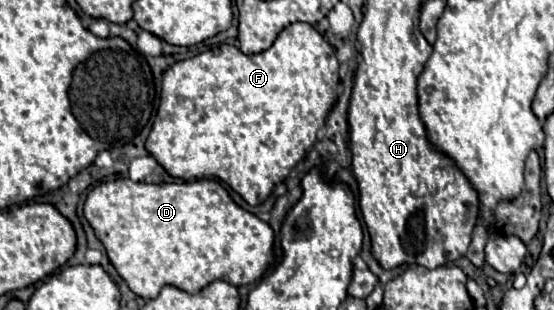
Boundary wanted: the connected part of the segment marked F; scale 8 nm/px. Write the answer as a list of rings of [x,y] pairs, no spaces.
[[[295,22],[291,26],[287,26],[277,40],[273,42],[273,46],[265,52],[247,56],[243,54],[239,48],[231,46],[231,44],[221,44],[215,50],[207,50],[197,54],[195,58],[189,60],[181,60],[175,62],[165,74],[163,74],[163,92],[161,92],[161,104],[159,104],[159,112],[153,124],[153,130],[147,138],[147,150],[151,152],[151,156],[171,174],[183,180],[193,180],[193,178],[217,178],[221,182],[227,182],[235,192],[239,192],[247,204],[257,206],[263,204],[267,200],[267,196],[273,192],[273,188],[283,182],[287,178],[287,174],[291,172],[291,168],[307,154],[307,150],[315,144],[317,140],[317,130],[325,124],[325,118],[331,110],[331,106],[335,104],[335,96],[337,96],[337,84],[339,84],[339,60],[335,56],[335,48],[327,42],[327,38],[315,30],[315,26],[311,24],[303,24],[303,22]]]

